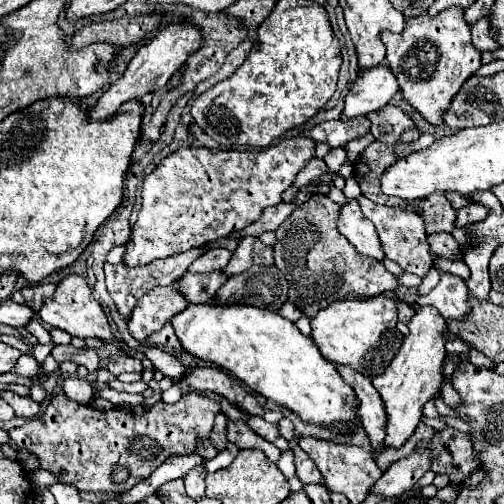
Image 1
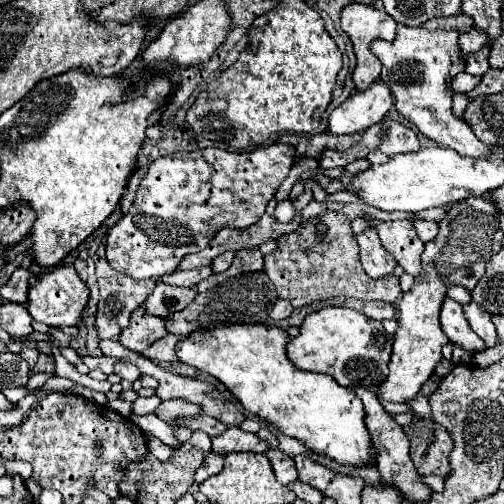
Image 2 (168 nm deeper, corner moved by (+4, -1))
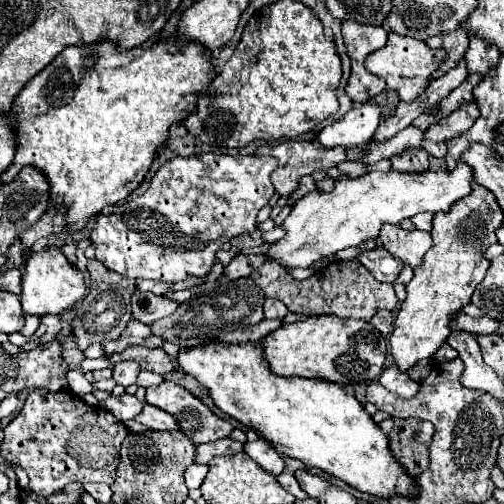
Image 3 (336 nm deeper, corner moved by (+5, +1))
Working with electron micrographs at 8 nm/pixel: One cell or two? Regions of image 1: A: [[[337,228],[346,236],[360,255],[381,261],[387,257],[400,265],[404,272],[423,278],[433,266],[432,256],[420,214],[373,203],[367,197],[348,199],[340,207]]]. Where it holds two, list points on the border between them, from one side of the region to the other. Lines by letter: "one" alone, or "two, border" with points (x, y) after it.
A: two, border (357, 199), (361, 213), (375, 228), (380, 248), (385, 256)

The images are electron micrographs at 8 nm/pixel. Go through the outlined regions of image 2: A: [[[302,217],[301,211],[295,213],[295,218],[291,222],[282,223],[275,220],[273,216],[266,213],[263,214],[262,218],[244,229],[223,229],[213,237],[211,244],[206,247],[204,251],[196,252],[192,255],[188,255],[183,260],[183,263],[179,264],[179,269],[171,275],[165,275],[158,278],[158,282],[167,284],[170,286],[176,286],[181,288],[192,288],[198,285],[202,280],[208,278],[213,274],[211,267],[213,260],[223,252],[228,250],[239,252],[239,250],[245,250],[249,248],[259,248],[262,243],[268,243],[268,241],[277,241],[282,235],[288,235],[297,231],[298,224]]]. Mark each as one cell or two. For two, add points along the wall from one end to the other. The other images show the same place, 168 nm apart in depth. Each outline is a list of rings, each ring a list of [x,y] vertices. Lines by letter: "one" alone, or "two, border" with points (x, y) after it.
A: two, border (210, 267), (201, 266), (178, 270)

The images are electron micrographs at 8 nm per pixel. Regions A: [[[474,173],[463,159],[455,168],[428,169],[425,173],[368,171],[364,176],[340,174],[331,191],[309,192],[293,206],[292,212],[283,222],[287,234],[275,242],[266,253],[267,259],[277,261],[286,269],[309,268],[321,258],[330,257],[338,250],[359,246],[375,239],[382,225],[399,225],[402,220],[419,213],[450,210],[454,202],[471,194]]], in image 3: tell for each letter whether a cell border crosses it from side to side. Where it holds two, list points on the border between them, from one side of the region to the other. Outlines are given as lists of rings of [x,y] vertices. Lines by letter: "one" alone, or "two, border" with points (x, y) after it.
A: one

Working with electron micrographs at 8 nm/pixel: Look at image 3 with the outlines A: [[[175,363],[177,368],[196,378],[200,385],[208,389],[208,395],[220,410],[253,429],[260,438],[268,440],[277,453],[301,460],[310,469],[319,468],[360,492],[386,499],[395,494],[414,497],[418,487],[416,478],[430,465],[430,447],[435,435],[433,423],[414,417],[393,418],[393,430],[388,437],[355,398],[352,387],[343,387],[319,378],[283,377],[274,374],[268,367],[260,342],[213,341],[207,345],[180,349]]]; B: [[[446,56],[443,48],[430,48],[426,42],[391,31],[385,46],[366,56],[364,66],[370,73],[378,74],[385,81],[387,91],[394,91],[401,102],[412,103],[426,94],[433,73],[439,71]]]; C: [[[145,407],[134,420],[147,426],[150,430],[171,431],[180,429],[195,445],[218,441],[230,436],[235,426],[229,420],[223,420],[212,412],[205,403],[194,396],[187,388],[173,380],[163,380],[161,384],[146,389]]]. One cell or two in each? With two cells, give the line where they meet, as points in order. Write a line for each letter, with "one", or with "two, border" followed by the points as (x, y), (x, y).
A: two, border (389, 436), (390, 452), (399, 464), (415, 479)
B: one
C: two, border (146, 403), (151, 403), (170, 413), (176, 419), (180, 428)

